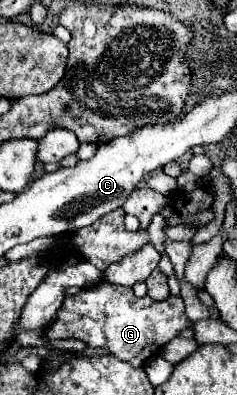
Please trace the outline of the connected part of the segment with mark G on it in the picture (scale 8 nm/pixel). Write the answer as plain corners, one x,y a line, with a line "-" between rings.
100,281
80,289
76,295
68,295
56,319
46,327
46,335
50,339
82,339
90,347
110,349
110,353
132,367
142,367
150,355
160,353
160,349
186,327
192,327
192,323
184,313
180,297
168,297
166,301
154,301
150,297
140,299
128,287

